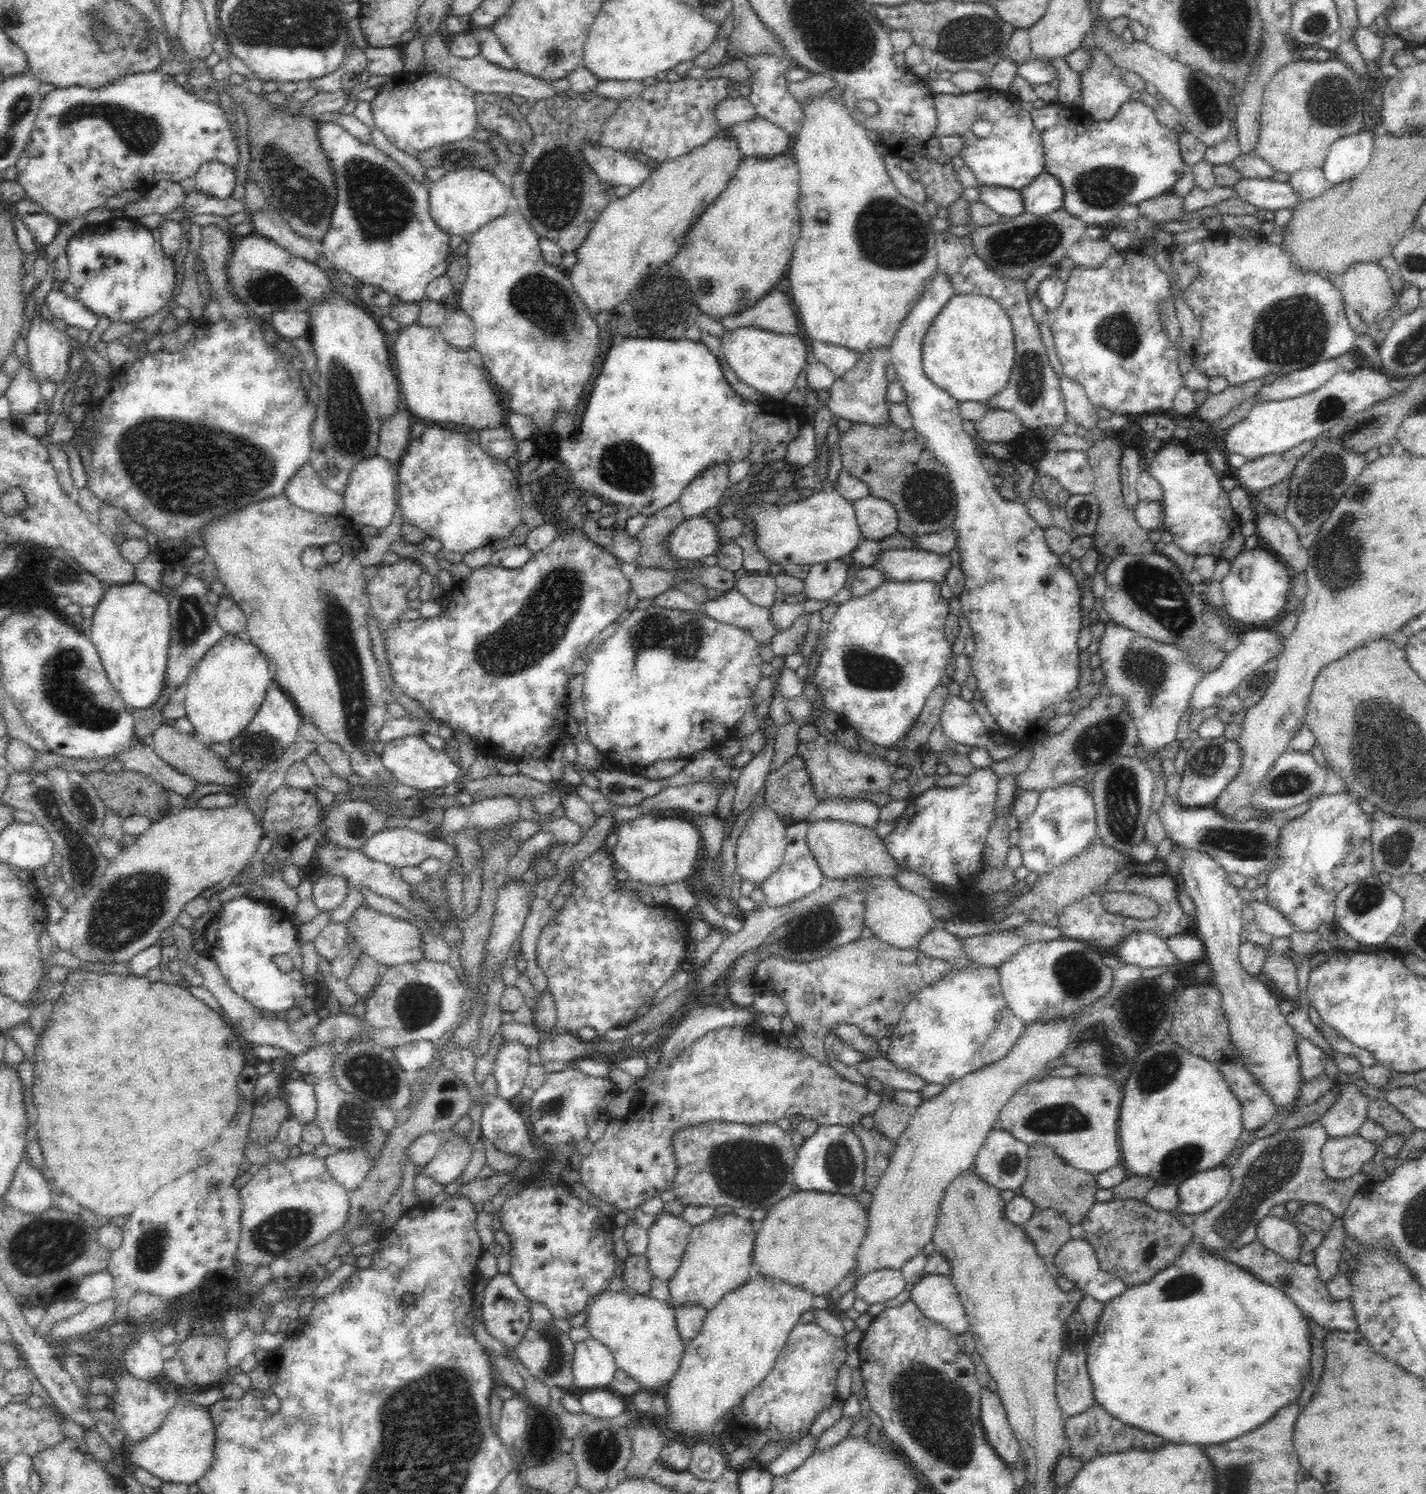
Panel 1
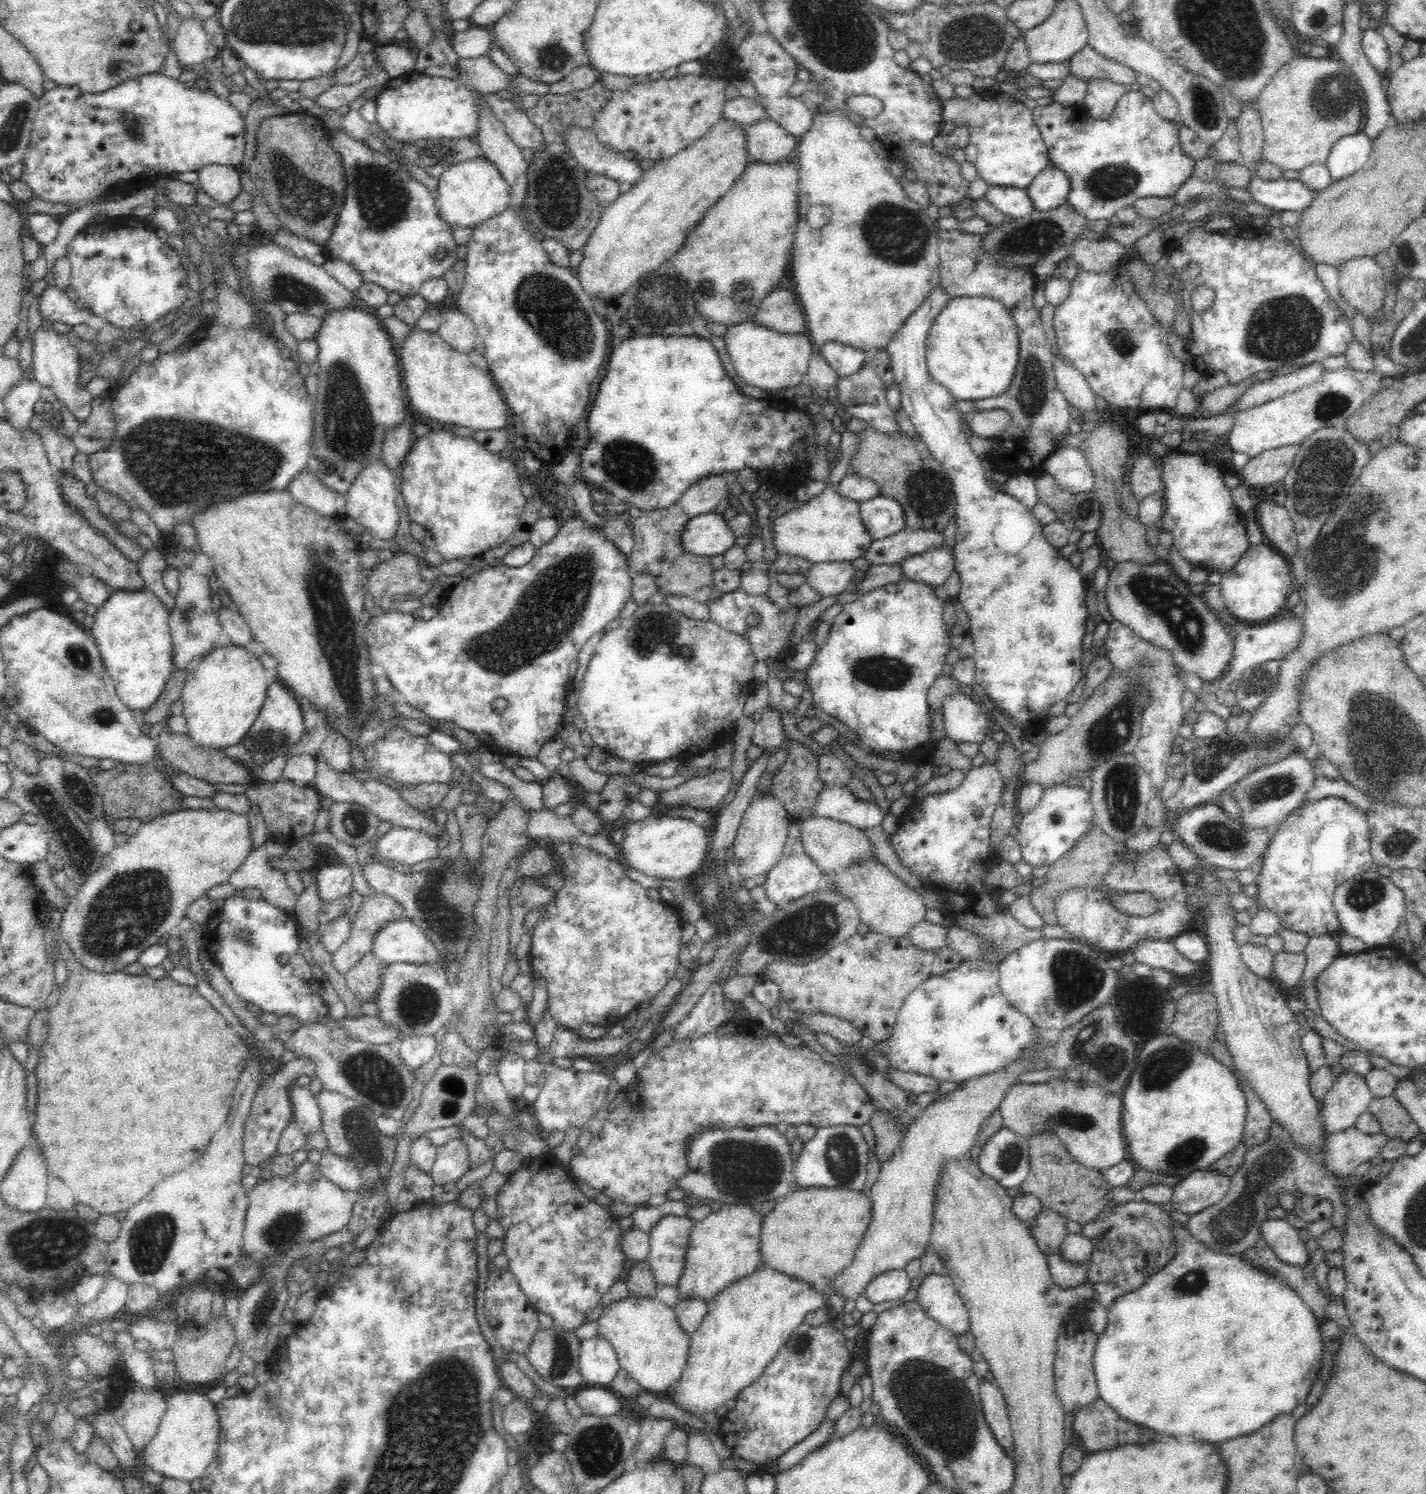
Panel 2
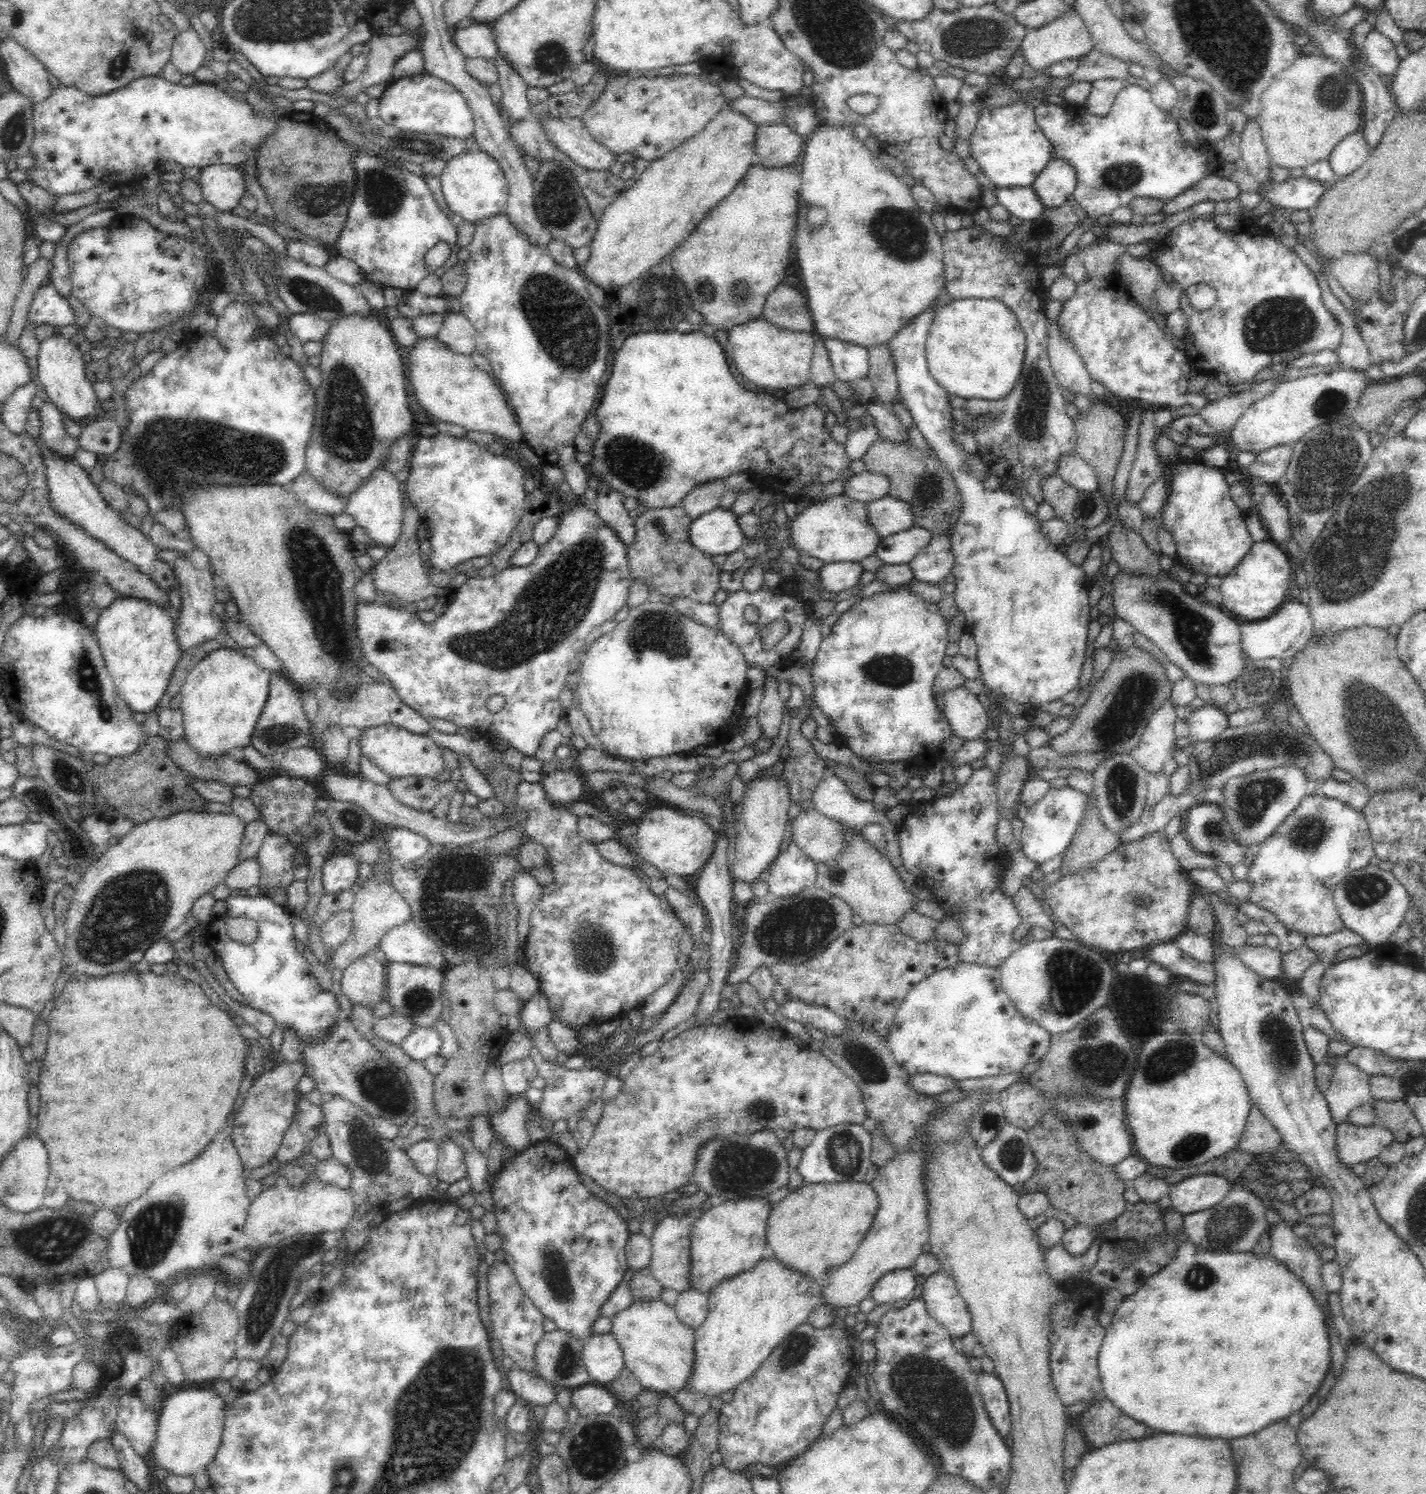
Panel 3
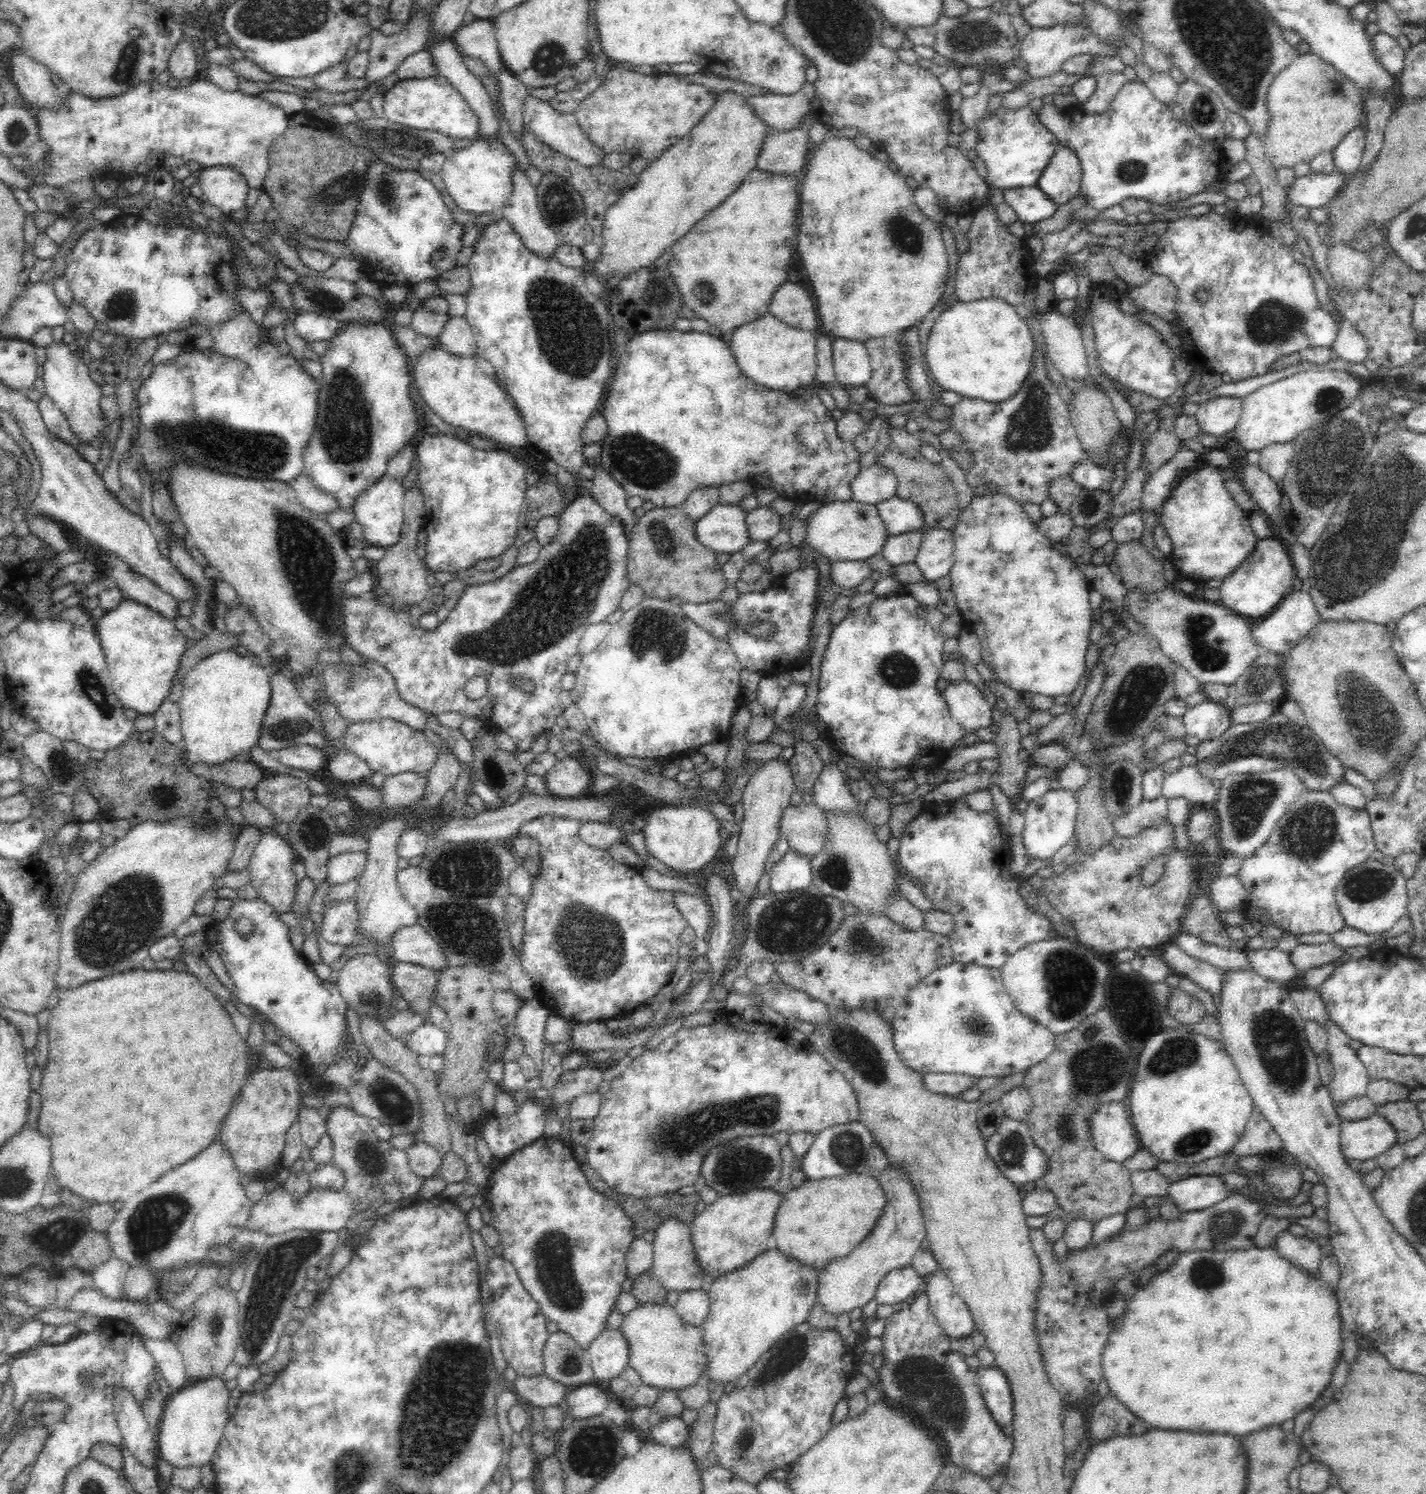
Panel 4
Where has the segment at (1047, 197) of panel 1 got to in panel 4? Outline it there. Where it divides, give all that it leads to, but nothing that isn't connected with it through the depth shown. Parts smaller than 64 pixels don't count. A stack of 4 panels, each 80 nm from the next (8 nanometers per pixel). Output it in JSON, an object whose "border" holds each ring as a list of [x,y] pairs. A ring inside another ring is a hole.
{"border":[[[1059,146],[1035,185],[1050,201],[1061,205],[1078,195],[1081,177],[1082,168],[1078,156],[1073,154],[1072,149]]]}

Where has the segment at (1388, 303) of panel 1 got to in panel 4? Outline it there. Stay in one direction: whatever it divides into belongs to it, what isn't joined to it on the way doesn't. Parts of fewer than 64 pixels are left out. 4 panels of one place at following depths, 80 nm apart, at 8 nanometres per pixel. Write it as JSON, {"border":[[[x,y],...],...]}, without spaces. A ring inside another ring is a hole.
{"border":[[[1348,245],[1329,247],[1328,268],[1340,287],[1354,292],[1367,287],[1374,272],[1374,264],[1367,253]]]}

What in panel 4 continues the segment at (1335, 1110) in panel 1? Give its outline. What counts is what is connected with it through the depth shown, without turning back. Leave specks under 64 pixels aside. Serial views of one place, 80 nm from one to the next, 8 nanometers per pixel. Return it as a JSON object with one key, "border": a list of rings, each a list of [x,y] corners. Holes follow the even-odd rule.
{"border":[[[1333,1021],[1326,1024],[1328,1052],[1334,1069],[1334,1076],[1328,1084],[1328,1093],[1334,1108],[1350,1099],[1366,1095],[1371,1078],[1366,1067],[1358,1059],[1357,1053],[1349,1048],[1350,1039]]]}

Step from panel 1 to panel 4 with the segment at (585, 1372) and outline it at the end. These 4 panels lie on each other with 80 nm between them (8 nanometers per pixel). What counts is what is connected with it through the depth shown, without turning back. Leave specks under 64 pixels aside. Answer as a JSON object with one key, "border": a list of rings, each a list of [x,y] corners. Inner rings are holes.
{"border":[[[604,1329],[590,1344],[588,1357],[594,1378],[612,1380],[628,1365],[628,1341],[620,1329]]]}

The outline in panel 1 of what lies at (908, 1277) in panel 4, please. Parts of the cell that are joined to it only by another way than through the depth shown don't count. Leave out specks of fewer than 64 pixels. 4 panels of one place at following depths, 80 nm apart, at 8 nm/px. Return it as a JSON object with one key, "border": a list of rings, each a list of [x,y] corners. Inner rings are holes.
{"border":[[[878,1269],[856,1278],[852,1290],[856,1298],[866,1303],[884,1303],[904,1290],[905,1282],[900,1269]]]}

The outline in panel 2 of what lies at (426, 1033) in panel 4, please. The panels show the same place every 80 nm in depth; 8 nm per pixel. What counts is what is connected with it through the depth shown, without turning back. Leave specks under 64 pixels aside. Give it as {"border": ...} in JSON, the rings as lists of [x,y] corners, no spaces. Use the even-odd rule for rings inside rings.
{"border":[[[434,1035],[409,1036],[396,1043],[396,1052],[402,1063],[411,1071],[427,1064],[436,1050]]]}

